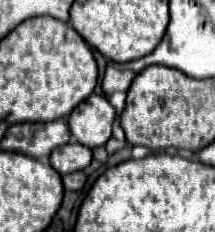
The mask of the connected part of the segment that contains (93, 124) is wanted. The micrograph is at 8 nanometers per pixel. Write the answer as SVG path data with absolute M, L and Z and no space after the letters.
M91 95L81 101L77 109L73 109L69 117L69 129L79 143L95 149L99 145L105 145L111 137L113 121L115 107L107 101L107 97Z

